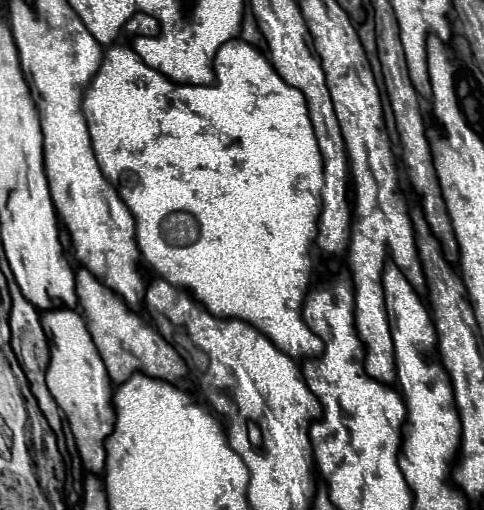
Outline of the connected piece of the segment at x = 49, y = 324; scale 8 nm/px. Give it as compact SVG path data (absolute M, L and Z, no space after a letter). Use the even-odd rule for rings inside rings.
M54 307L54 309L38 309L42 329L48 337L50 345L50 365L46 369L46 385L56 399L56 403L64 409L70 429L76 437L78 451L82 455L84 469L102 475L104 471L104 437L114 429L114 407L112 407L112 383L108 371L90 339L88 327L82 315L70 307Z

